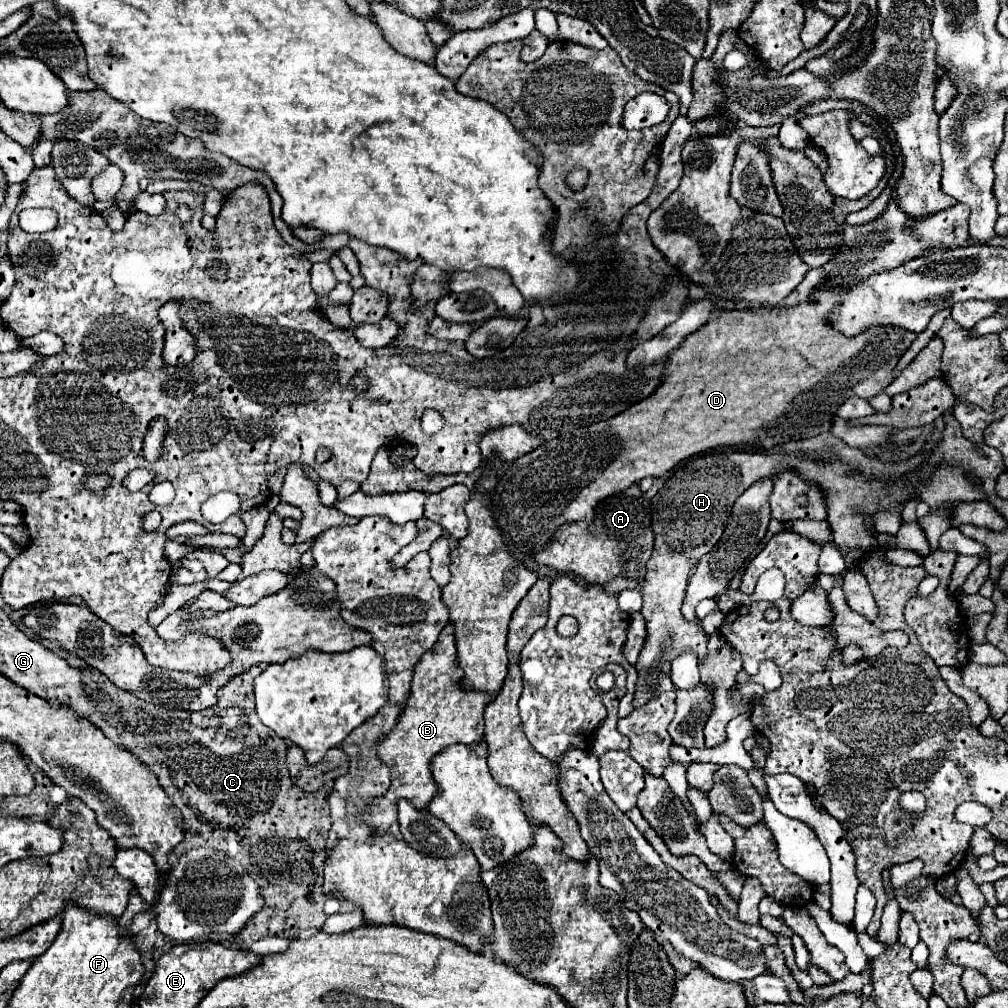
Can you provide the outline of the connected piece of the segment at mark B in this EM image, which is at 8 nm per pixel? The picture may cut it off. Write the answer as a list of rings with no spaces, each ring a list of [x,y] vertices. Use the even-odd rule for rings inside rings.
[[[446,625],[436,645],[424,653],[424,657],[416,665],[414,681],[412,681],[412,697],[398,719],[398,725],[392,733],[378,741],[380,759],[390,767],[392,785],[388,795],[380,801],[374,801],[368,809],[364,809],[364,821],[374,825],[374,833],[388,831],[392,825],[398,825],[396,819],[396,803],[398,799],[408,799],[414,807],[426,807],[430,799],[436,795],[436,783],[430,773],[430,757],[440,753],[444,747],[454,743],[480,743],[484,739],[484,703],[492,701],[490,693],[468,691],[460,683],[464,677],[458,659],[456,659],[456,643],[454,643],[454,627]]]

